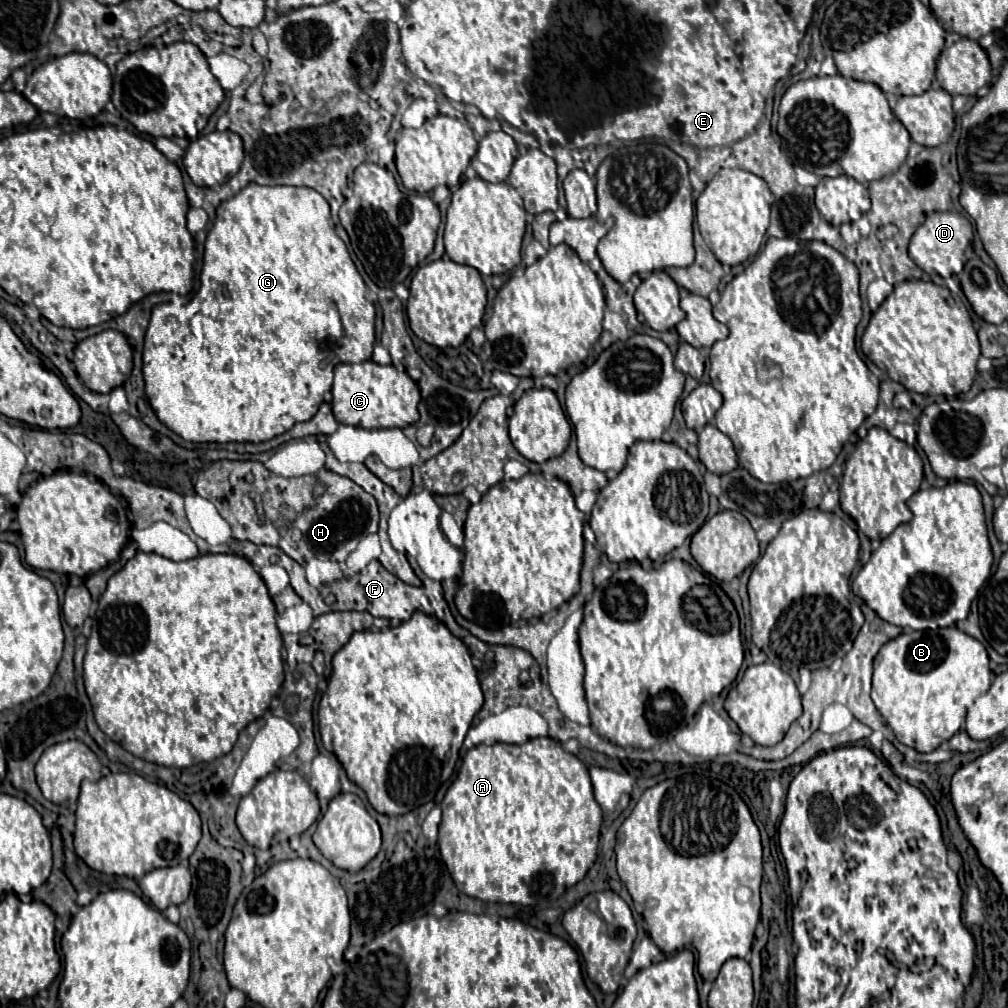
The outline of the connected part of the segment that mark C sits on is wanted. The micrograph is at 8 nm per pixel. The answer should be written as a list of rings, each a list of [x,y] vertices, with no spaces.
[[[372,360],[360,364],[338,364],[334,368],[332,384],[332,412],[340,424],[362,426],[362,428],[404,428],[418,422],[420,390],[416,382],[396,370],[392,364],[380,366]]]

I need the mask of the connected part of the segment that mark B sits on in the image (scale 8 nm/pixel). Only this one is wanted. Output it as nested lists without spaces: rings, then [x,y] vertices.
[[[956,626],[928,632],[906,630],[898,638],[888,640],[874,658],[872,700],[902,744],[916,748],[918,752],[932,752],[962,728],[968,700],[984,694],[990,688],[990,684],[992,670],[988,652],[976,638],[968,636]]]

